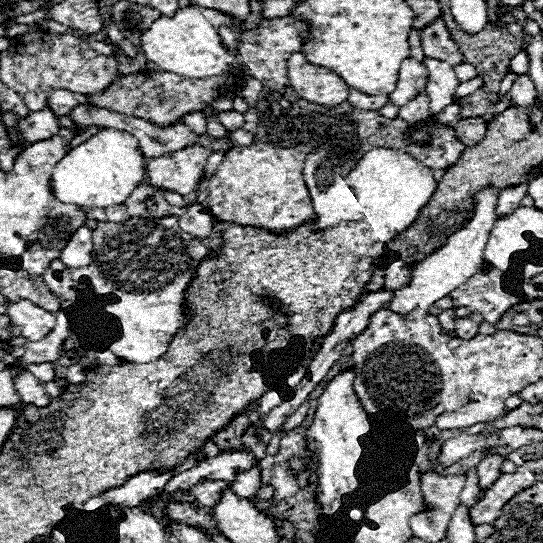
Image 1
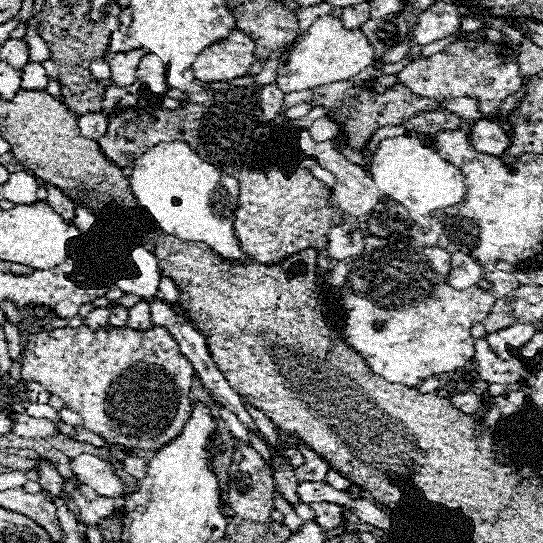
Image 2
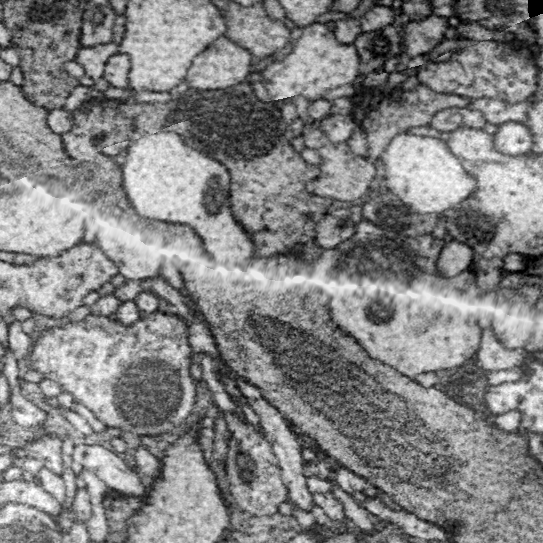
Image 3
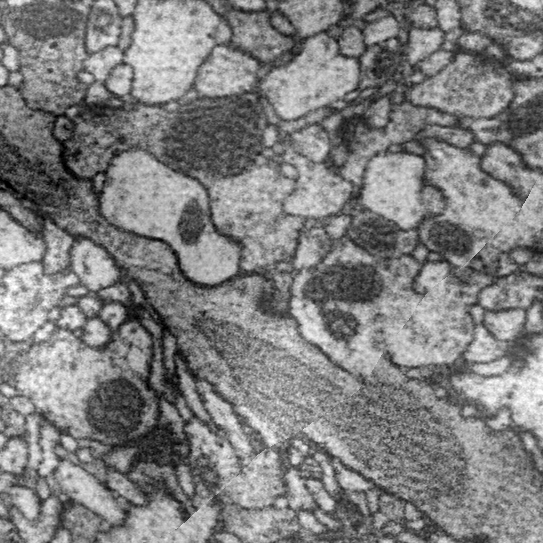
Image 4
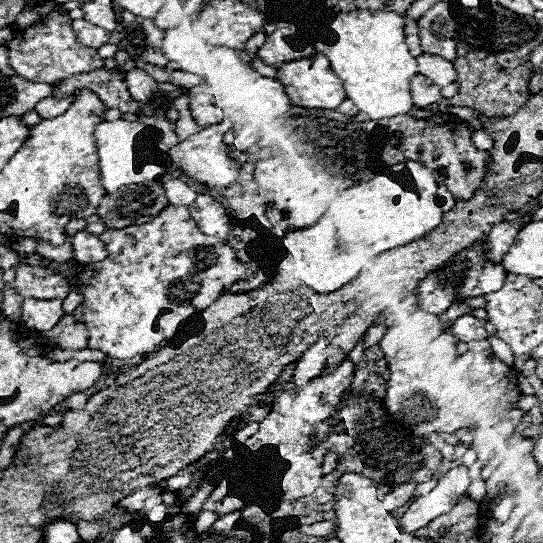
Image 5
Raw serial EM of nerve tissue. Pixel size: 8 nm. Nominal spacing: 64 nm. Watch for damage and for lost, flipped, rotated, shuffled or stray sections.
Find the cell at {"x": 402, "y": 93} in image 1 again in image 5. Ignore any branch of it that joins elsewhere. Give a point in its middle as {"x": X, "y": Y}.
{"x": 424, "y": 93}

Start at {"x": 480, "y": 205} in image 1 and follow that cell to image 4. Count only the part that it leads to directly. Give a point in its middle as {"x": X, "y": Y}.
{"x": 95, "y": 268}

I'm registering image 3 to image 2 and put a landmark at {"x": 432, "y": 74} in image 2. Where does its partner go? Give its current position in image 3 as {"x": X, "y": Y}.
{"x": 450, "y": 74}

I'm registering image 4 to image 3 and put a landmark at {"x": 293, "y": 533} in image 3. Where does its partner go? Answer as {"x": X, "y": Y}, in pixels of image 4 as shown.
{"x": 288, "y": 525}

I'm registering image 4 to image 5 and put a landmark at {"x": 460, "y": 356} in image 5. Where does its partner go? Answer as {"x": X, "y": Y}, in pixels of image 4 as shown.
{"x": 78, "y": 344}

